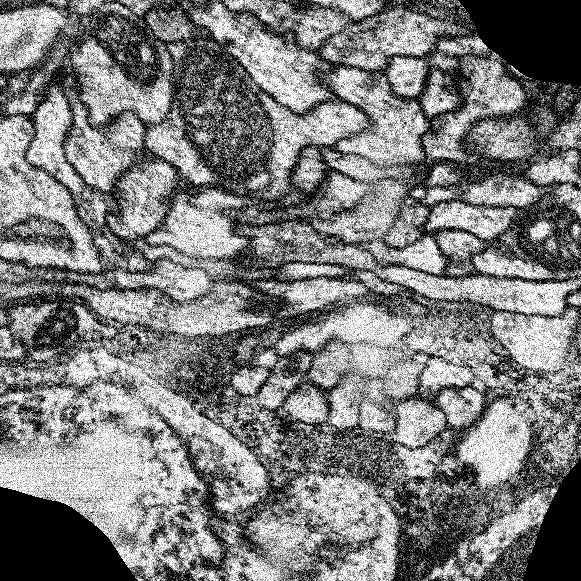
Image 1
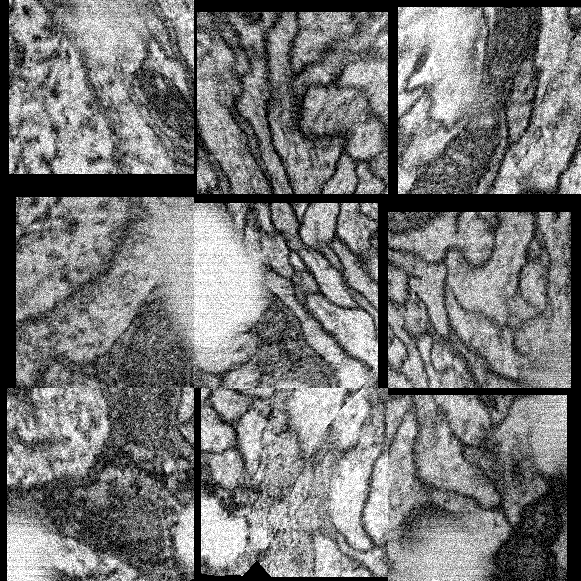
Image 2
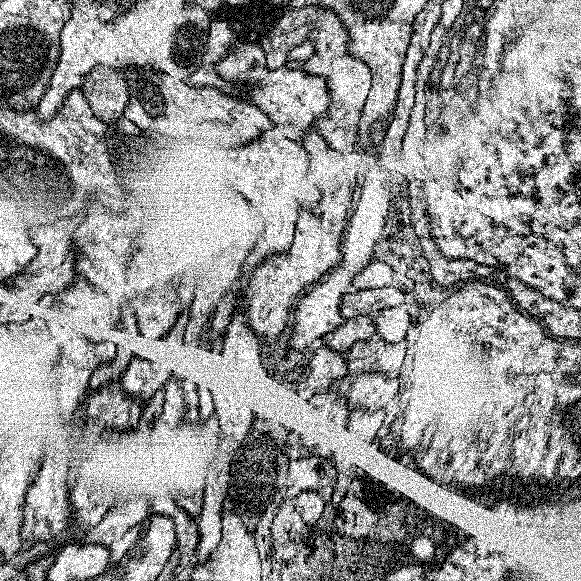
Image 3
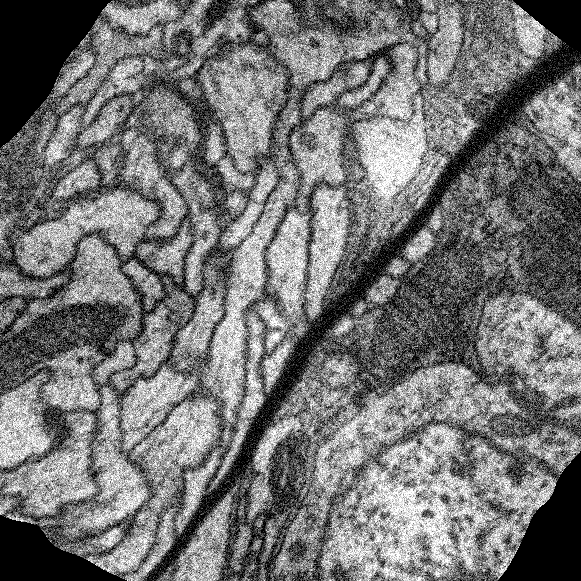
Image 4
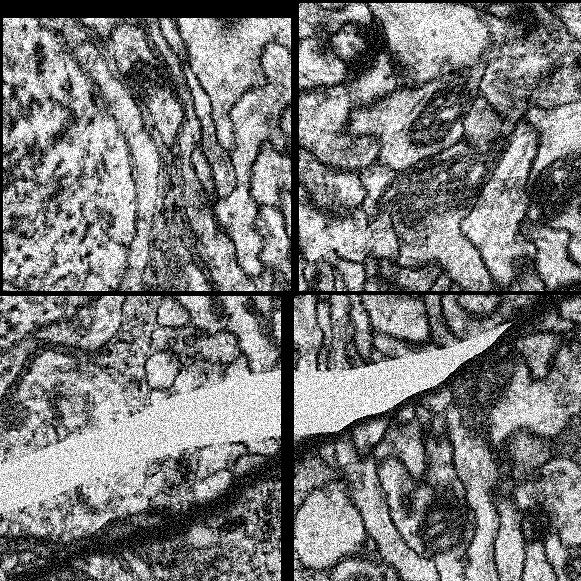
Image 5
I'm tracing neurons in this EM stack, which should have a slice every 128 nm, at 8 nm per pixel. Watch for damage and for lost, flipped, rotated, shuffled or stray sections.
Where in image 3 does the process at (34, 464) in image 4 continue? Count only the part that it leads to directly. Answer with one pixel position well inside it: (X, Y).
(295, 102)

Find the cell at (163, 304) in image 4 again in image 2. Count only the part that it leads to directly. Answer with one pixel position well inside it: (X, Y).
(354, 228)

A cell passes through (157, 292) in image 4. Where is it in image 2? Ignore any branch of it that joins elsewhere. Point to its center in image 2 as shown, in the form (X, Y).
(409, 261)

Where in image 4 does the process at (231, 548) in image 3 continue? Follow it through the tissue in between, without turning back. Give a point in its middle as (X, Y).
(393, 99)

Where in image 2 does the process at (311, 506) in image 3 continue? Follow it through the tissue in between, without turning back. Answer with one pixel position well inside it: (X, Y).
(228, 470)

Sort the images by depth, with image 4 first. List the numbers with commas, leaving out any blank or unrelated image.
4, 2, 1, 5, 3

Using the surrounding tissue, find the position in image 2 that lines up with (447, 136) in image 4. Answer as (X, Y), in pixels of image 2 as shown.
(278, 508)

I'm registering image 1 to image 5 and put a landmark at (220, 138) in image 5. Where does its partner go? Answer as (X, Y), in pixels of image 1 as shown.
(117, 277)

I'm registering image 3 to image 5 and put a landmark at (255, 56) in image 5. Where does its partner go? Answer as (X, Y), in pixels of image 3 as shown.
(346, 14)

